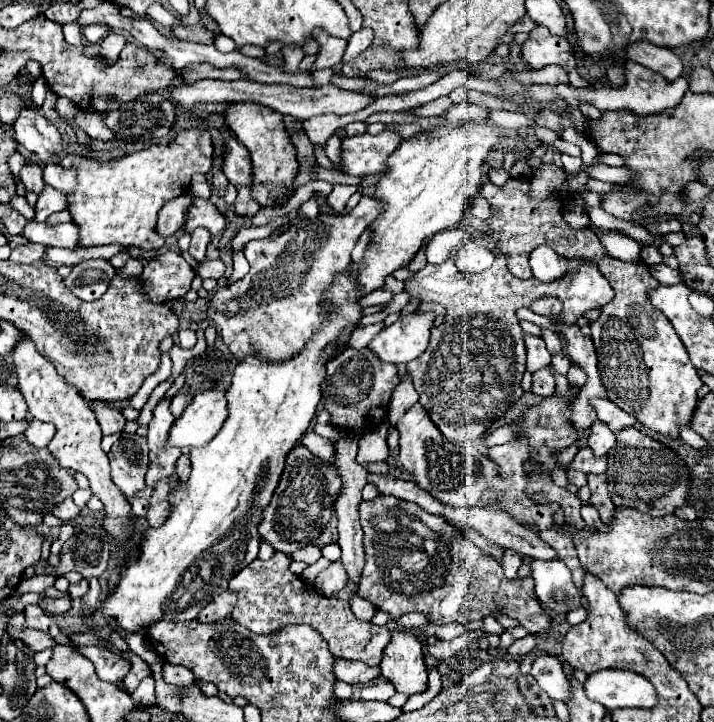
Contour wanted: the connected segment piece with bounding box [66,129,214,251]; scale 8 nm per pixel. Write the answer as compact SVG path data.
M180 131L178 139L170 145L152 145L144 151L132 153L112 163L100 163L80 155L68 155L66 169L74 169L78 185L74 193L66 195L66 209L72 221L80 227L78 245L110 245L120 243L124 247L160 249L164 237L154 227L162 205L182 193L190 185L194 173L208 173L212 169L212 141L208 131Z

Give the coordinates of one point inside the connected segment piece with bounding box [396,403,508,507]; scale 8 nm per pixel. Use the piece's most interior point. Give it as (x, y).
(438, 466)

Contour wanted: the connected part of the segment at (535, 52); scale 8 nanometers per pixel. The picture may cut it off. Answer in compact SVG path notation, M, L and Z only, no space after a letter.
M540 25L522 45L522 59L530 65L530 69L542 69L552 63L564 67L568 73L576 69L576 51L568 39L554 37Z

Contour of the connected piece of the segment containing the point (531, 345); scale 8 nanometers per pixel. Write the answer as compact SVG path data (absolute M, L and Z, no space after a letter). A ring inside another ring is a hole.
M524 333L524 345L526 345L526 353L528 353L528 363L526 363L526 369L528 369L528 371L534 373L536 369L548 367L548 363L550 363L550 353L548 353L542 337Z

